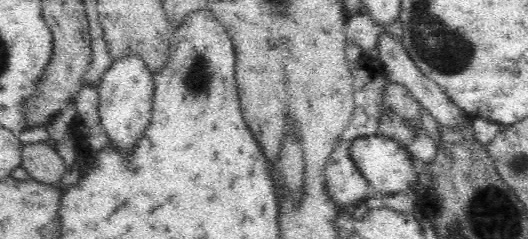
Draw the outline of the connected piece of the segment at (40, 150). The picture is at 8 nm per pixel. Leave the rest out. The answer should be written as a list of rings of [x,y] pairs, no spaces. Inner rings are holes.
[[[46,141],[24,145],[21,158],[19,166],[24,167],[31,179],[46,185],[58,187],[67,170],[60,154]]]

